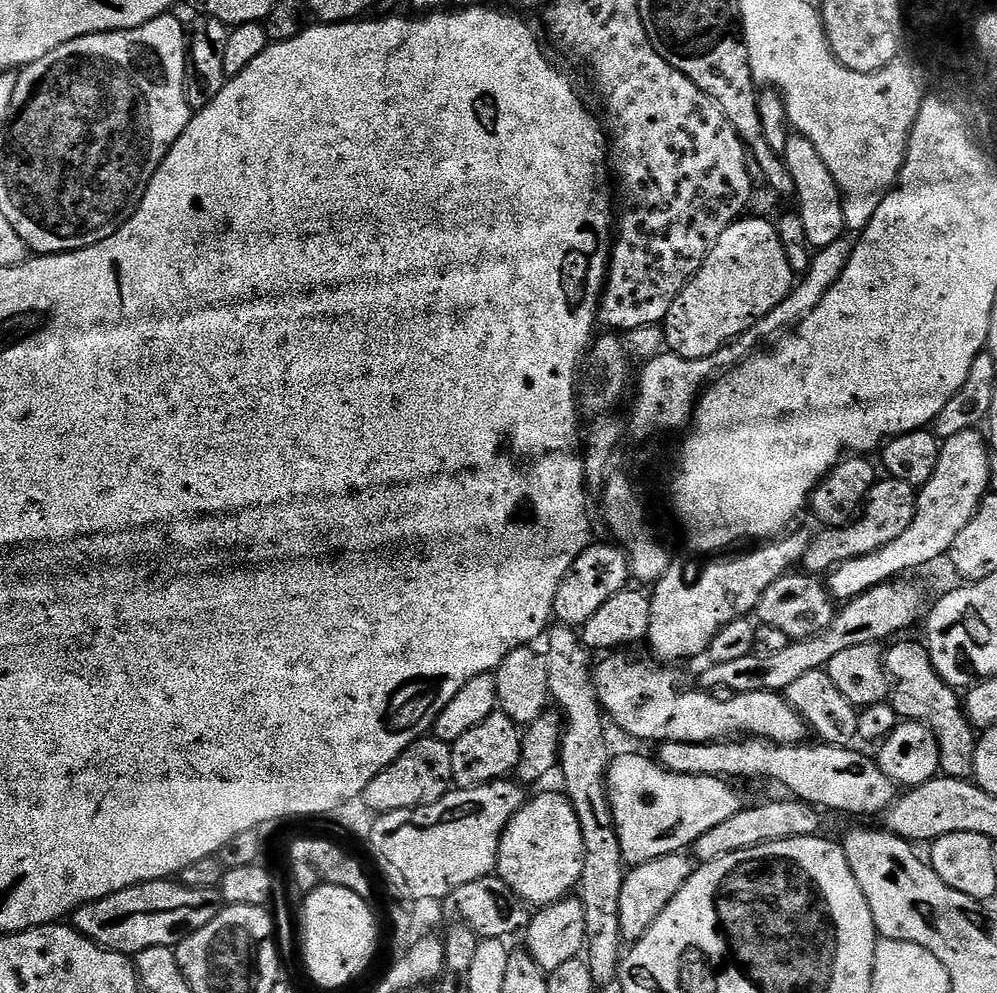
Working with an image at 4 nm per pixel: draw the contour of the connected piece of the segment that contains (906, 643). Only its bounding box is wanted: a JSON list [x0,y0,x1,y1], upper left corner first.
[884,639,977,780]

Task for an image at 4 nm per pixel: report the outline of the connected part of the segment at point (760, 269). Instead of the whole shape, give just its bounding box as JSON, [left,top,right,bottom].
[662,215,794,360]

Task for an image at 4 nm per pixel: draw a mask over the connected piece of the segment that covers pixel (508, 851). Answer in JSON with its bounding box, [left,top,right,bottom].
[496,791,584,909]

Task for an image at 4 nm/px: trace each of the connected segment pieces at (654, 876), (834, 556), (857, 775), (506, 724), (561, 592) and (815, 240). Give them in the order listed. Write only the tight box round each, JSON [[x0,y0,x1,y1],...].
[[618,852,694,942],[802,478,917,574],[658,738,898,816],[452,710,524,788],[552,544,632,629],[782,133,847,250]]

